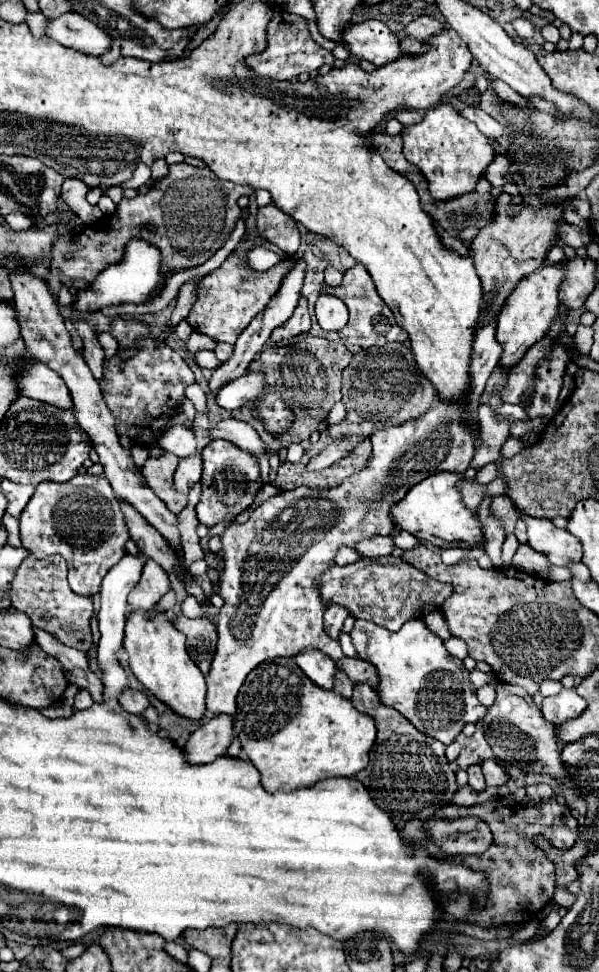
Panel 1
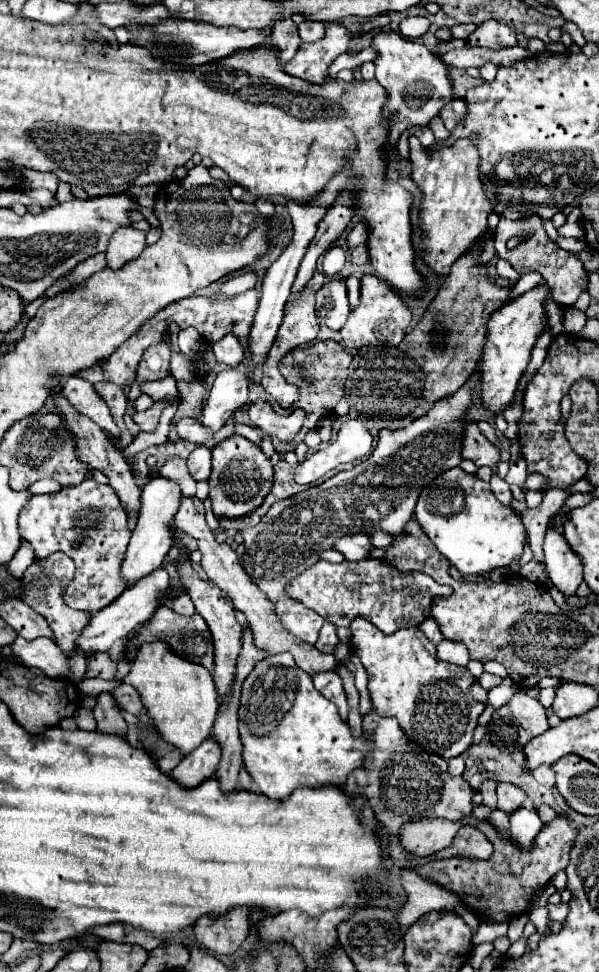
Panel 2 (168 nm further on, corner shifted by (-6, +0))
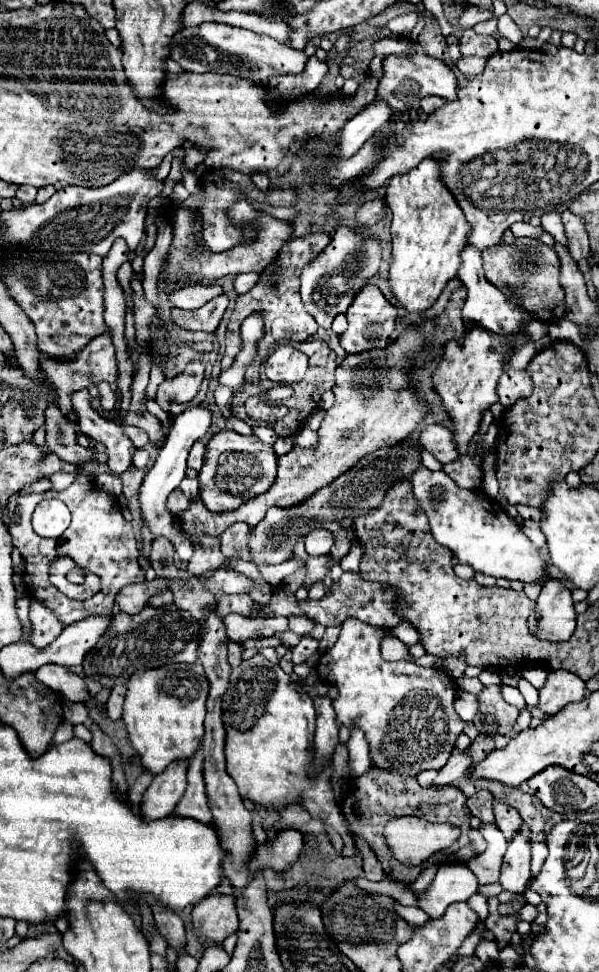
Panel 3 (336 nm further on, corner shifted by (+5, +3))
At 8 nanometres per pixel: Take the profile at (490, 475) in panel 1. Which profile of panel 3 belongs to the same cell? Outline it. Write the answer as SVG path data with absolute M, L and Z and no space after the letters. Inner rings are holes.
M460 456L460 460L444 464L442 472L446 472L460 488L472 488L474 490L480 484L478 482L480 468L476 468L476 464L470 456Z

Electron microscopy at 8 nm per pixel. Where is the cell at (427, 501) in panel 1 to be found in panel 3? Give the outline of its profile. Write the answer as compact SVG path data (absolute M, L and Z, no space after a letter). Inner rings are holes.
M424 466L414 472L412 486L418 506L430 520L436 542L448 546L462 564L470 564L476 572L494 578L540 586L552 578L548 574L548 560L544 560L540 548L536 548L520 526L506 516L496 500L490 502L482 492L458 488L444 472L430 472Z

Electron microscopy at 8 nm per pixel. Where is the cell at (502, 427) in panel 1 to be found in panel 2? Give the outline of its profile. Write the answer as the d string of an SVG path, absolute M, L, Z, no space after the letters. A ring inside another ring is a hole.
M467 423L463 437L463 459L471 459L477 467L497 467L501 461L501 451L479 431L477 423Z

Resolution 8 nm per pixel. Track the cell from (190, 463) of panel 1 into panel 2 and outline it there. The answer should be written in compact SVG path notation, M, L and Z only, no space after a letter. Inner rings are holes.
M203 445L197 447L187 459L187 467L195 481L207 481L211 473L211 449Z

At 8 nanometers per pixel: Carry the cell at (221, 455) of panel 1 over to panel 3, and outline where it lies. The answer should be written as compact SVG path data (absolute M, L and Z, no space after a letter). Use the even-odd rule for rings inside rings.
M222 430L214 434L206 444L204 464L198 472L200 500L210 512L236 510L240 504L266 492L272 486L276 478L276 462L278 456L274 446L262 444L256 436L242 436L234 430Z

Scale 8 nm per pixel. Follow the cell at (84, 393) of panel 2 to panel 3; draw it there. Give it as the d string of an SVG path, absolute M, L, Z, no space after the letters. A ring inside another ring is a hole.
M80 390L72 394L72 408L80 418L82 434L106 448L108 454L106 464L110 472L114 474L126 472L132 466L132 454L136 448L132 446L132 440L124 434L122 426L118 426L114 420L102 418L98 412L90 408L88 390Z

